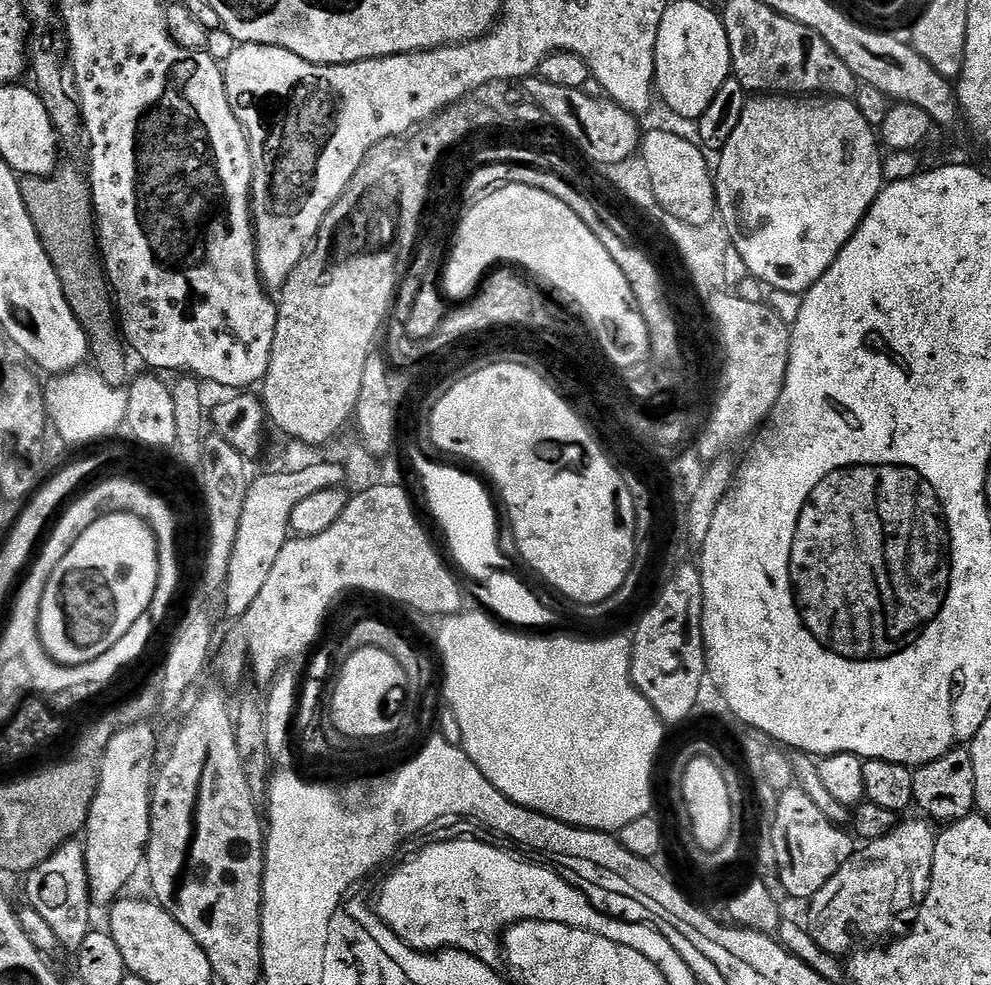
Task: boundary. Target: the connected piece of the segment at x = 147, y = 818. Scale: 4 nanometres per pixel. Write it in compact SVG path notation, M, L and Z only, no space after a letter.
M148 722L123 728L105 744L104 761L101 759L98 764L98 790L82 833L88 889L97 909L107 909L121 899L124 887L145 867L152 825L154 769L158 764L156 732Z

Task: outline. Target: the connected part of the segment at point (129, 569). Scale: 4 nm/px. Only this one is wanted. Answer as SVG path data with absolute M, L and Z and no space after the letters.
M105 512L98 518L98 522L94 522L94 526L86 526L86 530L82 530L82 538L78 538L78 542L74 542L74 546L70 546L66 558L62 558L62 562L58 562L54 574L50 574L50 582L46 582L46 590L42 592L42 606L38 614L42 646L50 654L50 658L54 658L57 664L65 664L67 668L82 666L86 662L94 662L94 658L102 658L102 654L106 654L106 650L110 650L110 646L114 646L114 642L118 642L118 638L122 638L134 625L141 623L149 615L157 586L158 546L156 545L156 535L152 533L150 526L142 518L129 512Z

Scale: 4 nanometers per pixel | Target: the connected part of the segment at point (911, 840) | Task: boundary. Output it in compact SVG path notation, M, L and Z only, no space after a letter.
M901 819L890 834L867 841L861 852L853 851L846 866L812 896L806 927L824 952L840 958L865 942L883 941L883 936L893 935L892 927L900 916L908 911L909 915L922 903L932 877L937 833L932 832L933 825L927 819L919 819Z

